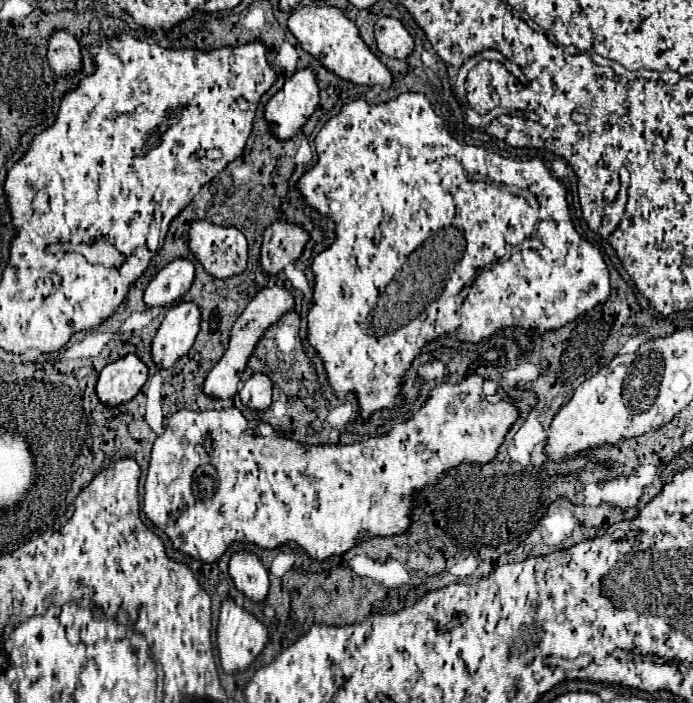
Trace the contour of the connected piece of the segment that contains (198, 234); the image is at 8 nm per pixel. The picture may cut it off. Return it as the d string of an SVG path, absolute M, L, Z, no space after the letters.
M194 220L188 230L188 248L194 254L194 258L204 266L204 270L216 278L236 276L246 270L248 244L244 234L238 228L232 228L232 226L224 228L206 220Z

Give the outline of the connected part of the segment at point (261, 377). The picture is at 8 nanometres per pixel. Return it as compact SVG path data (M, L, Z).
M254 374L244 382L238 396L248 408L262 412L272 402L272 380L266 374Z

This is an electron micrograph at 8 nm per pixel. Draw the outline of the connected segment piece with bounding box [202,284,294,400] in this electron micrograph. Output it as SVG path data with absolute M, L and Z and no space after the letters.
M272 284L272 286L264 288L264 290L260 290L254 296L254 300L246 306L246 310L240 314L240 318L236 320L236 324L232 328L230 346L224 352L224 356L220 358L220 362L208 372L208 376L204 380L204 386L202 386L202 392L208 398L214 398L214 400L228 400L228 398L232 398L236 394L236 390L238 390L240 376L246 370L248 356L254 352L256 342L262 338L262 334L266 332L268 326L272 326L274 322L278 322L280 316L286 314L292 308L294 308L294 300L292 300L292 296L290 296L290 292L286 288L278 288L276 284Z

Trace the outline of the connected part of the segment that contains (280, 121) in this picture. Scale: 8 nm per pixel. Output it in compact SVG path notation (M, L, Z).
M310 68L298 70L294 72L284 86L268 100L268 104L264 106L264 118L270 124L272 136L276 136L278 140L290 140L302 126L304 122L312 116L312 112L318 106L318 86L316 86L316 76Z

